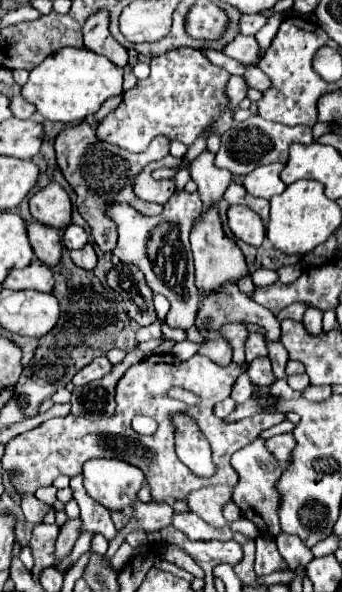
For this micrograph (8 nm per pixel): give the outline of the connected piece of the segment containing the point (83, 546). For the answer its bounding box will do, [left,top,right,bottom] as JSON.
[55,533,95,572]

